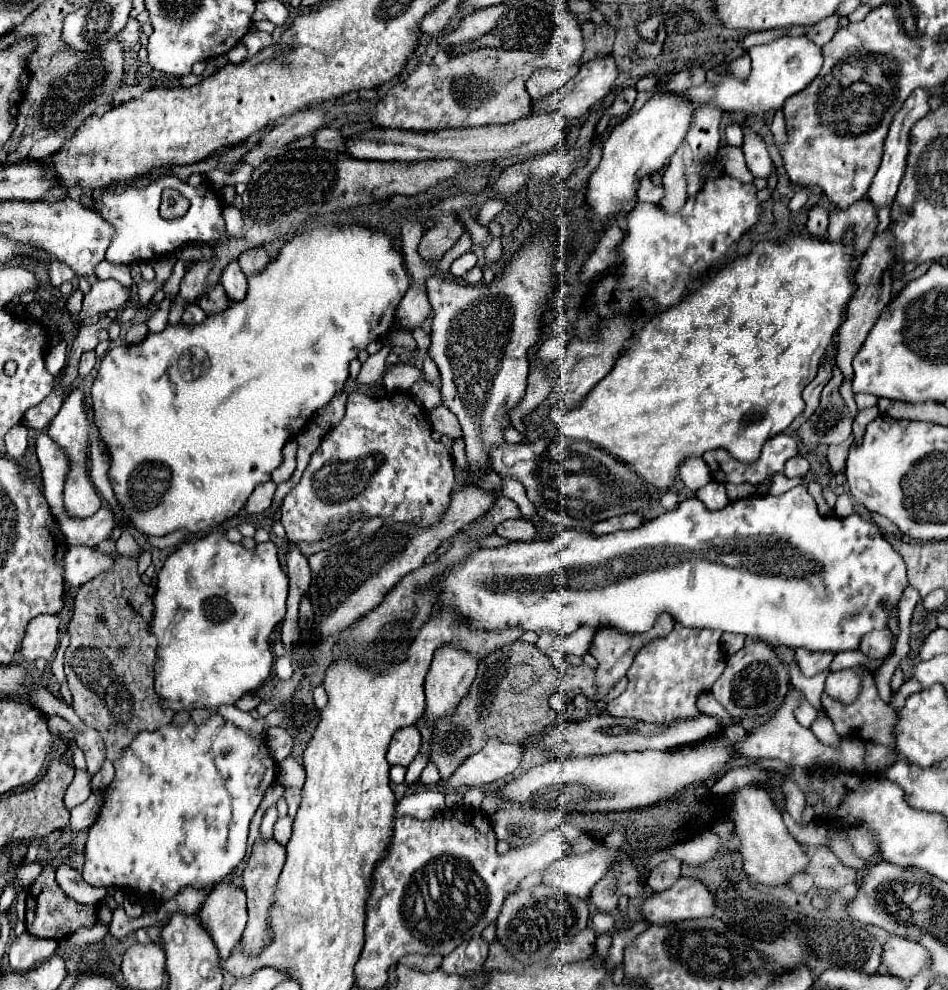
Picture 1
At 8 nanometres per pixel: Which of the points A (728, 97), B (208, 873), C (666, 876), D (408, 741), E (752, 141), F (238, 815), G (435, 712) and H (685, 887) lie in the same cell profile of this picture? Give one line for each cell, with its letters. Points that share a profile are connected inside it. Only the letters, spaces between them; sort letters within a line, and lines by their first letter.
A
B F
C
D
E
G
H

